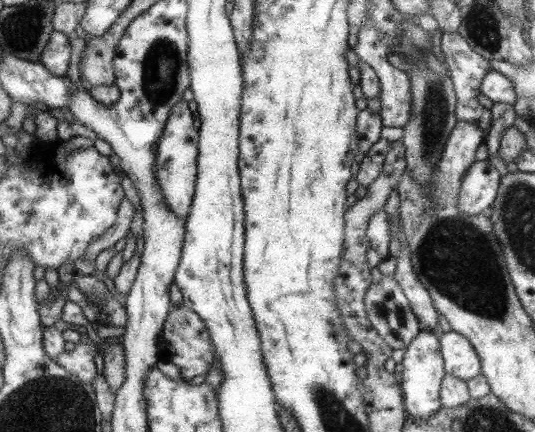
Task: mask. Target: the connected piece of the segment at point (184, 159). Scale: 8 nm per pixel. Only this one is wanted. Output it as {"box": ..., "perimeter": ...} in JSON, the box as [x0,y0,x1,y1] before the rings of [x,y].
{"box":[155,100,199,223],"perimeter":[[[181,100],[172,109],[167,120],[163,136],[155,151],[155,180],[160,185],[163,199],[171,213],[177,214],[186,223],[187,216],[193,205],[197,177],[197,157],[199,135],[195,129],[193,113],[189,110],[189,102]]]}

